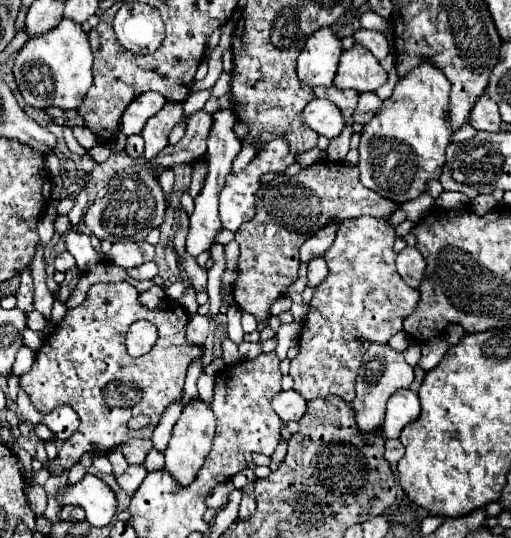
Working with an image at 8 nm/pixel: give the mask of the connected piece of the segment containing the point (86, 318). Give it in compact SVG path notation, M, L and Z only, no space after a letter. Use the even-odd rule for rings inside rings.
M126 281L92 285L84 303L66 311L64 321L60 325L56 325L54 331L44 339L46 345L42 345L42 349L36 353L32 369L20 377L20 387L26 391L32 405L40 413L50 413L58 405L70 405L80 415L78 431L62 445L56 459L50 459L44 463L43 467L50 471L50 475L62 475L74 463L78 463L84 453L106 455L116 445L122 445L132 437L138 437L138 439L152 437L152 431L160 421L160 415L166 411L168 405L172 405L174 401L178 401L182 397L184 379L186 379L186 371L188 371L190 363L194 363L196 359L202 357L202 345L194 345L186 339L188 319L190 317L188 317L186 309L178 301L172 301L172 299L164 299L156 309L142 307L138 303L136 289L130 287ZM138 319L146 319L158 327L158 341L148 355L132 359L126 353L124 337L126 337L126 329L132 325L132 321L138 321ZM134 415L148 415L150 425L140 431L128 429L126 423Z

